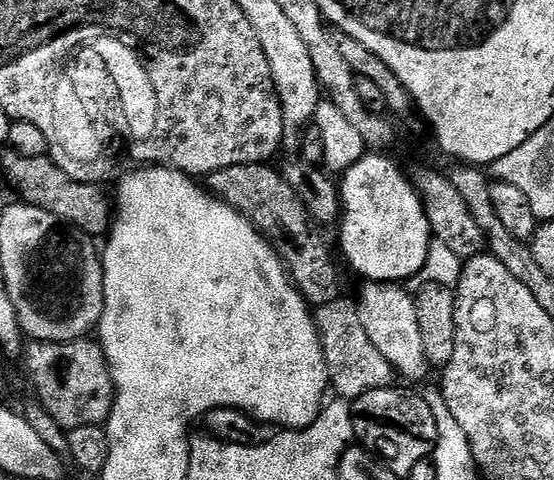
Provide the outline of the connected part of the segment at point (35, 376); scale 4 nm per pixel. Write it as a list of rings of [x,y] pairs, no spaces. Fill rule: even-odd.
[[[94,338],[69,340],[63,344],[57,342],[30,342],[24,348],[24,361],[26,360],[26,376],[34,387],[33,395],[38,403],[56,418],[59,429],[69,430],[76,426],[105,425],[111,410],[114,409],[114,379],[106,361],[106,355],[101,343]]]

